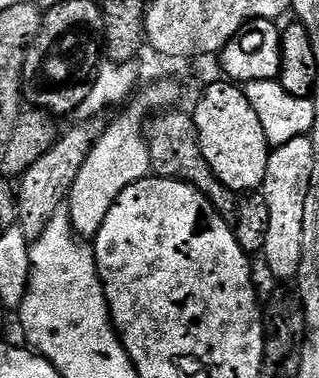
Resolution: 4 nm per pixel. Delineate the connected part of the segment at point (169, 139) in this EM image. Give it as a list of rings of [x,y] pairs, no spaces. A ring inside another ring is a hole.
[[[167,110],[159,116],[155,121],[148,123],[145,128],[147,145],[149,146],[149,158],[151,159],[151,172],[156,177],[164,180],[180,180],[186,184],[191,184],[203,197],[209,201],[217,211],[221,214],[223,221],[229,226],[229,230],[233,230],[233,234],[237,238],[237,242],[248,254],[262,253],[265,246],[265,234],[269,226],[269,210],[265,198],[261,194],[244,194],[235,192],[232,188],[227,188],[213,174],[213,170],[209,166],[209,162],[205,162],[205,154],[199,145],[199,136],[195,132],[195,121],[190,115],[187,116],[180,110]]]

